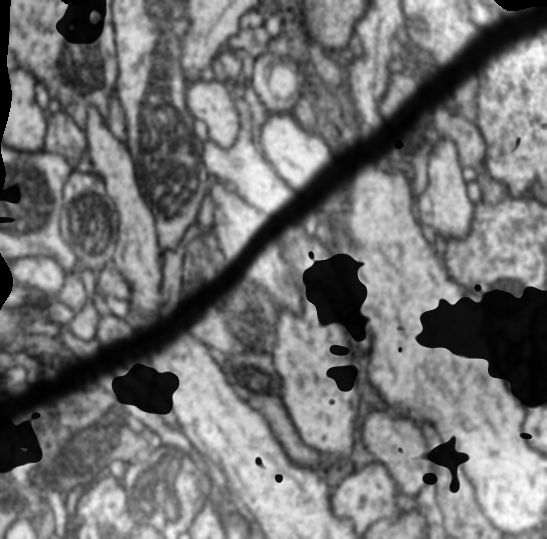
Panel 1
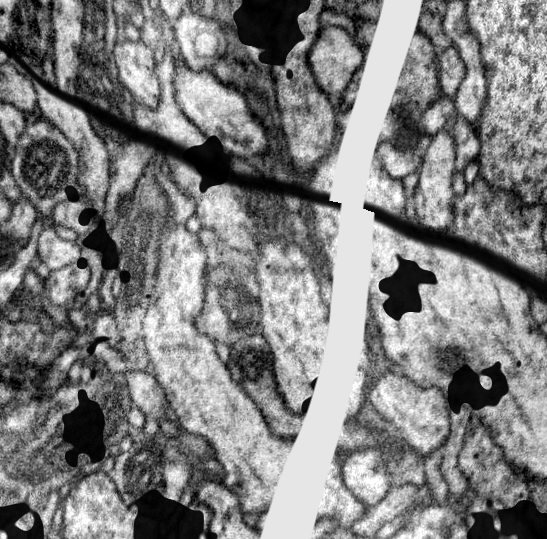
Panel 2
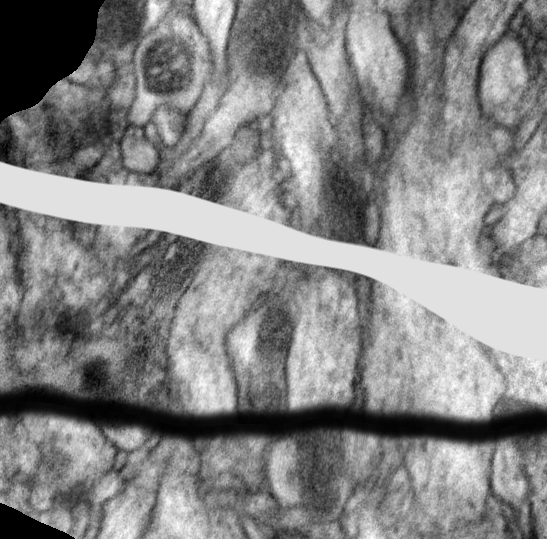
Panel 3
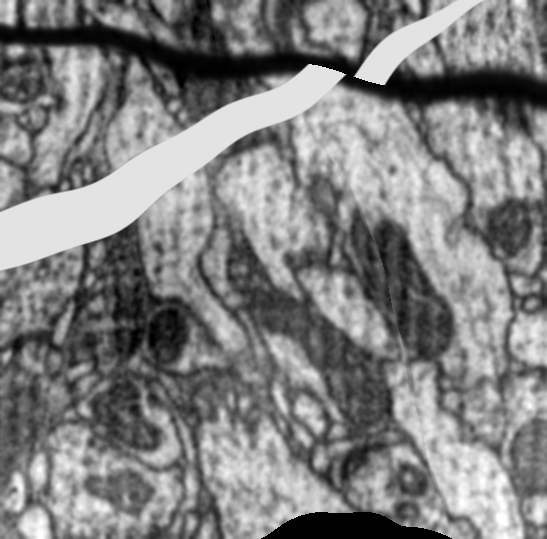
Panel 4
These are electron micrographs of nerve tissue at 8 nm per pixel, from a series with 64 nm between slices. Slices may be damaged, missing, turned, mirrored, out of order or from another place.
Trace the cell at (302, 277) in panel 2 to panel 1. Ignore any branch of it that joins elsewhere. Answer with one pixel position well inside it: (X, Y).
(314, 358)

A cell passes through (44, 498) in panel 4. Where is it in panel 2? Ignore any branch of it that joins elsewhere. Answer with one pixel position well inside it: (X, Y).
(95, 524)

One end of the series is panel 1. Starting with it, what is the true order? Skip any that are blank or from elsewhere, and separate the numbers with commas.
1, 2, 3, 4

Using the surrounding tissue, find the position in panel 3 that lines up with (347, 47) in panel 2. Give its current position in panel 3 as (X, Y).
(519, 61)

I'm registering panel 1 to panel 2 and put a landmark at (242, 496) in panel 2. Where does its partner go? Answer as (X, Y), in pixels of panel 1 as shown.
(260, 524)

